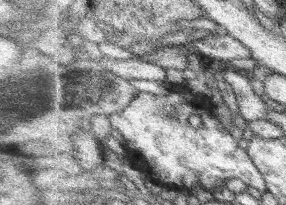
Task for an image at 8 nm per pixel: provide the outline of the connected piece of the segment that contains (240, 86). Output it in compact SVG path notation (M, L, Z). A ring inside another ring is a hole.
M230 68L224 71L224 77L226 77L228 84L234 88L234 92L237 94L239 100L241 116L248 124L252 120L268 119L270 106L262 100L261 96L254 92L252 80L248 76L244 76L239 70Z

